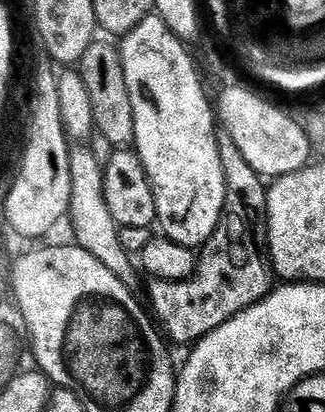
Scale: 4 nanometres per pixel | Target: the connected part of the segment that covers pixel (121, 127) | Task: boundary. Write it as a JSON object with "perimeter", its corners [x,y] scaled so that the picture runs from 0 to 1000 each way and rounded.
{"perimeter":[[[295,97],[274,117],[262,117],[262,136],[237,153],[237,172],[258,197],[262,216],[274,223],[274,245],[283,252],[283,291],[298,325],[342,352],[342,359],[391,359],[412,347],[415,313],[409,311],[409,252],[397,252],[397,214],[385,214],[385,175],[372,165],[372,136],[363,109],[338,112],[329,102]]]}

